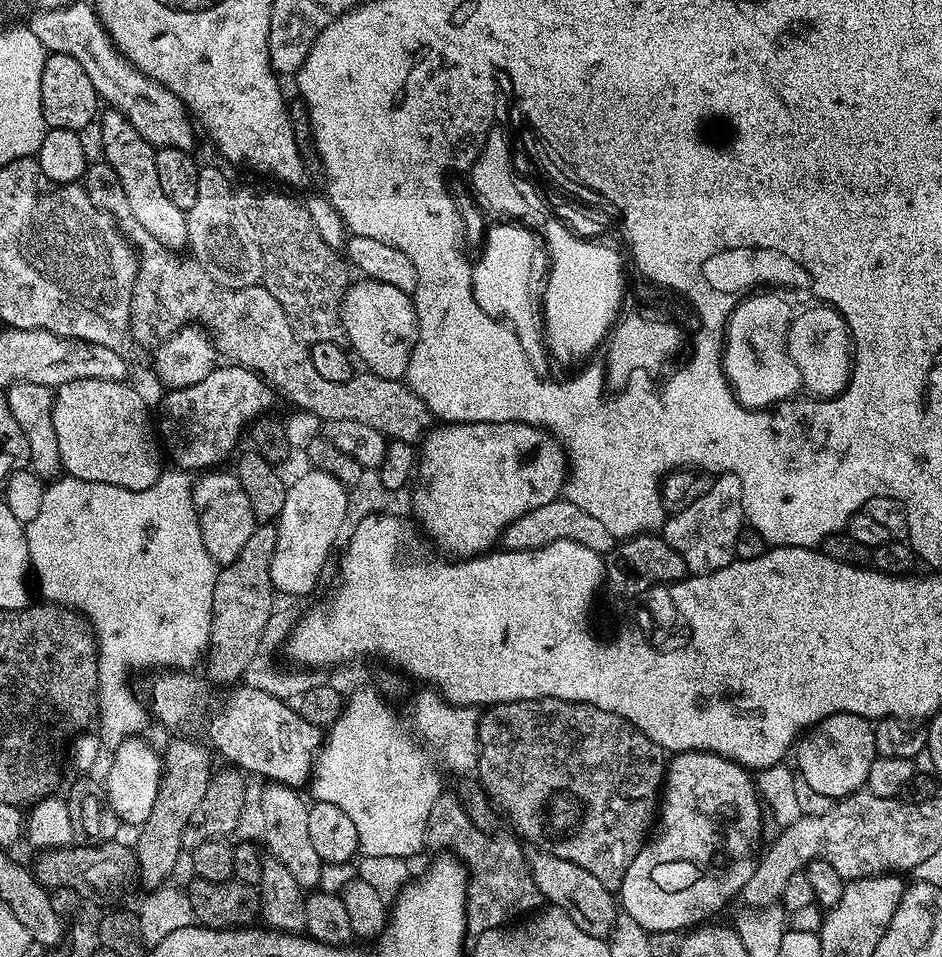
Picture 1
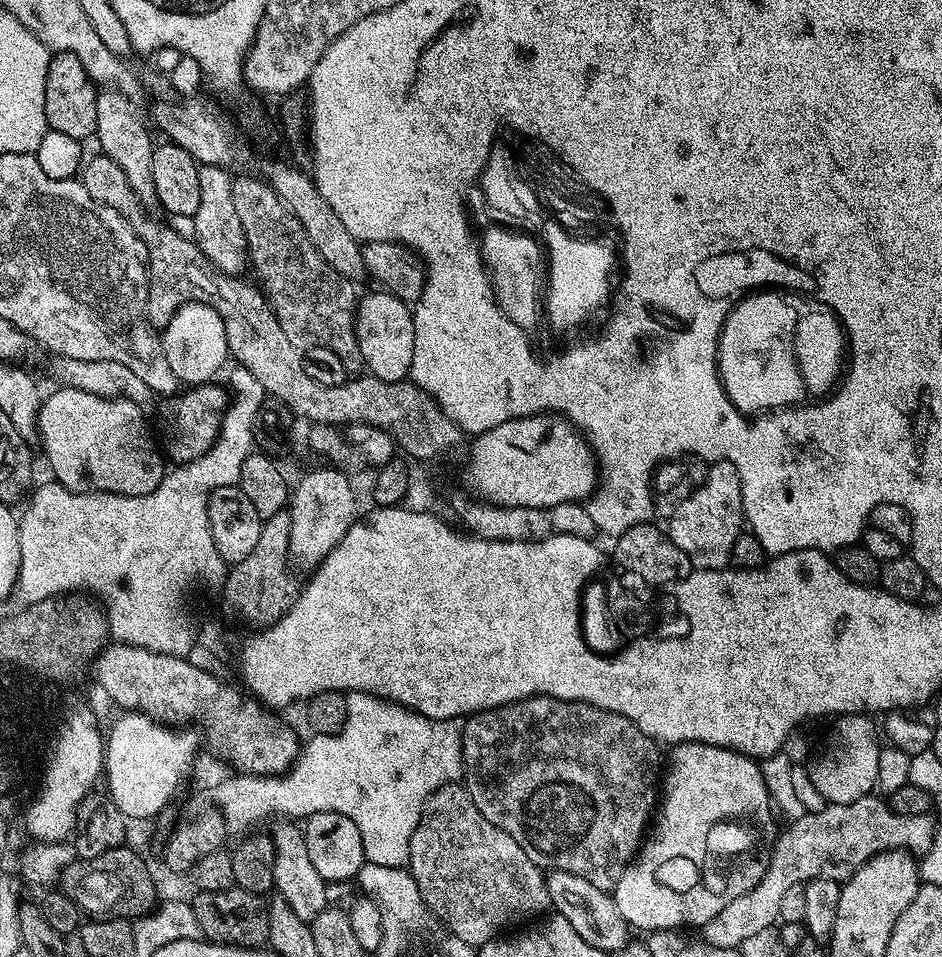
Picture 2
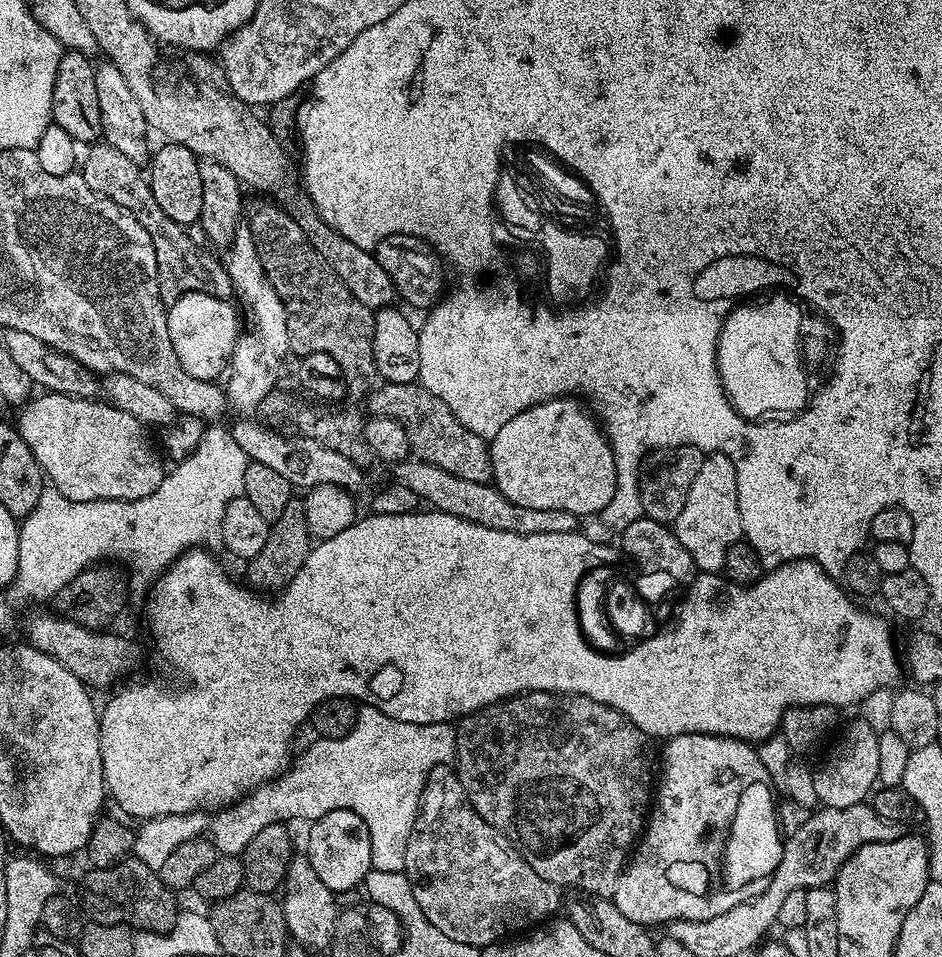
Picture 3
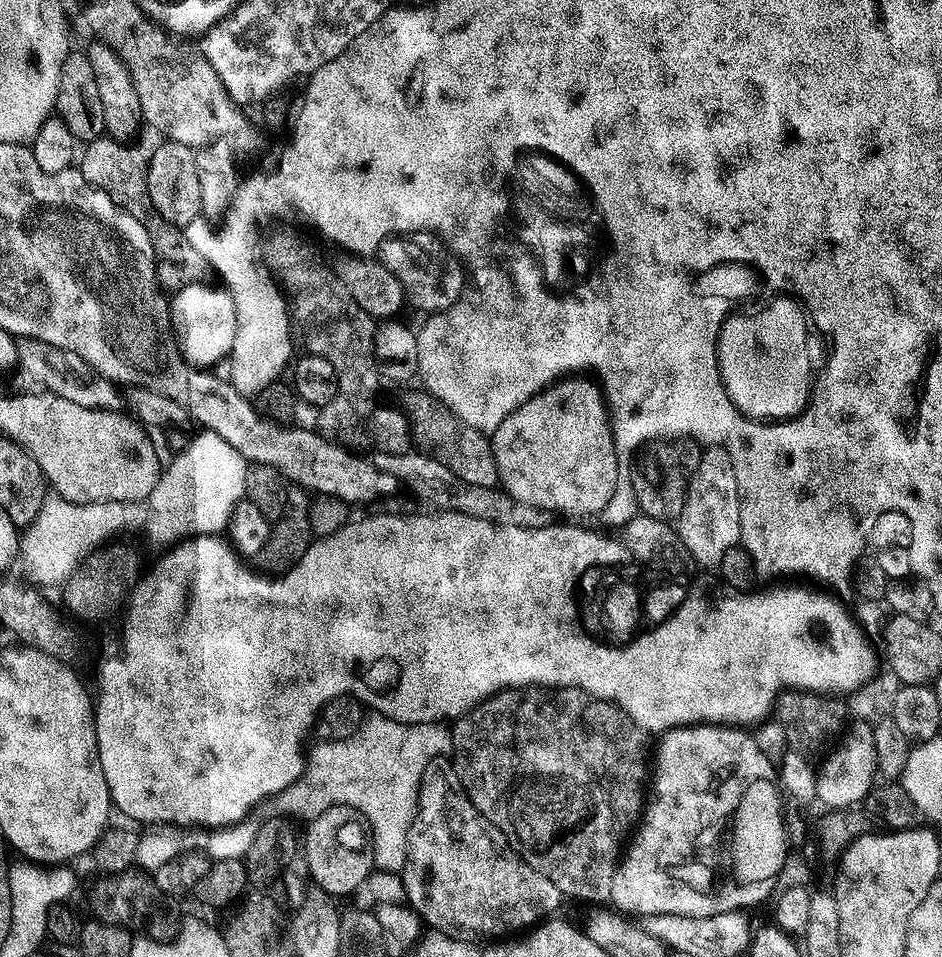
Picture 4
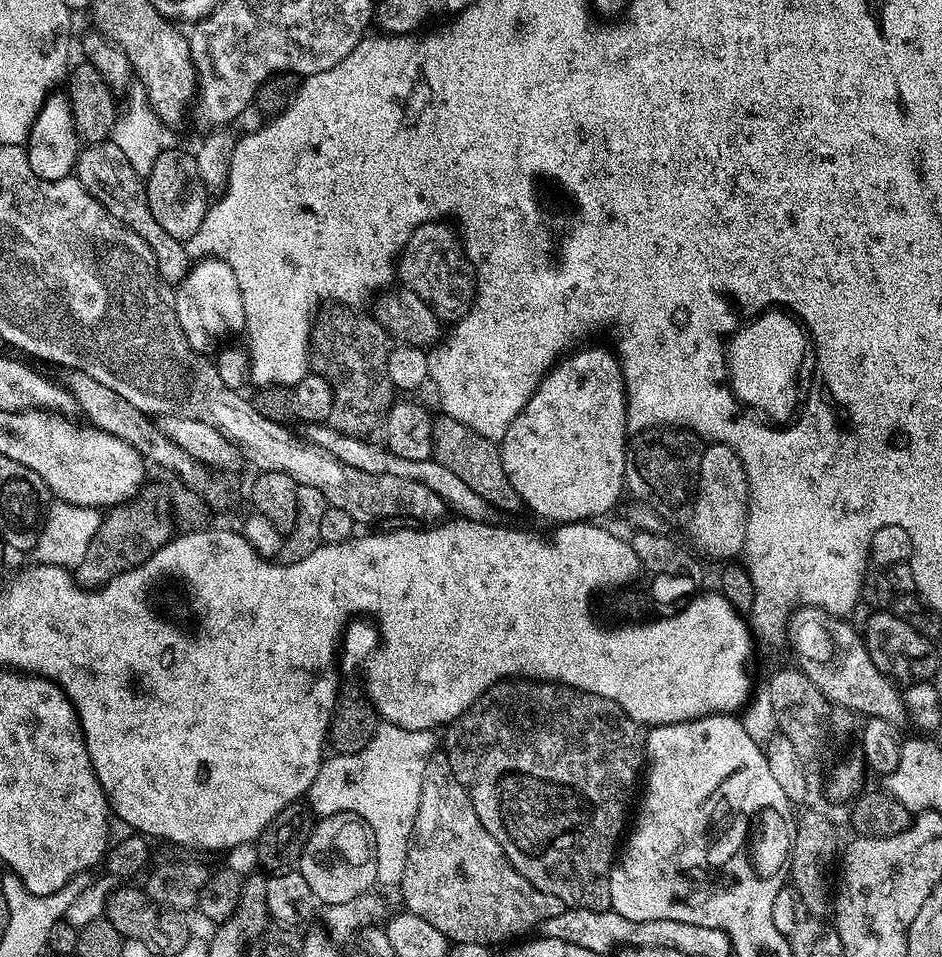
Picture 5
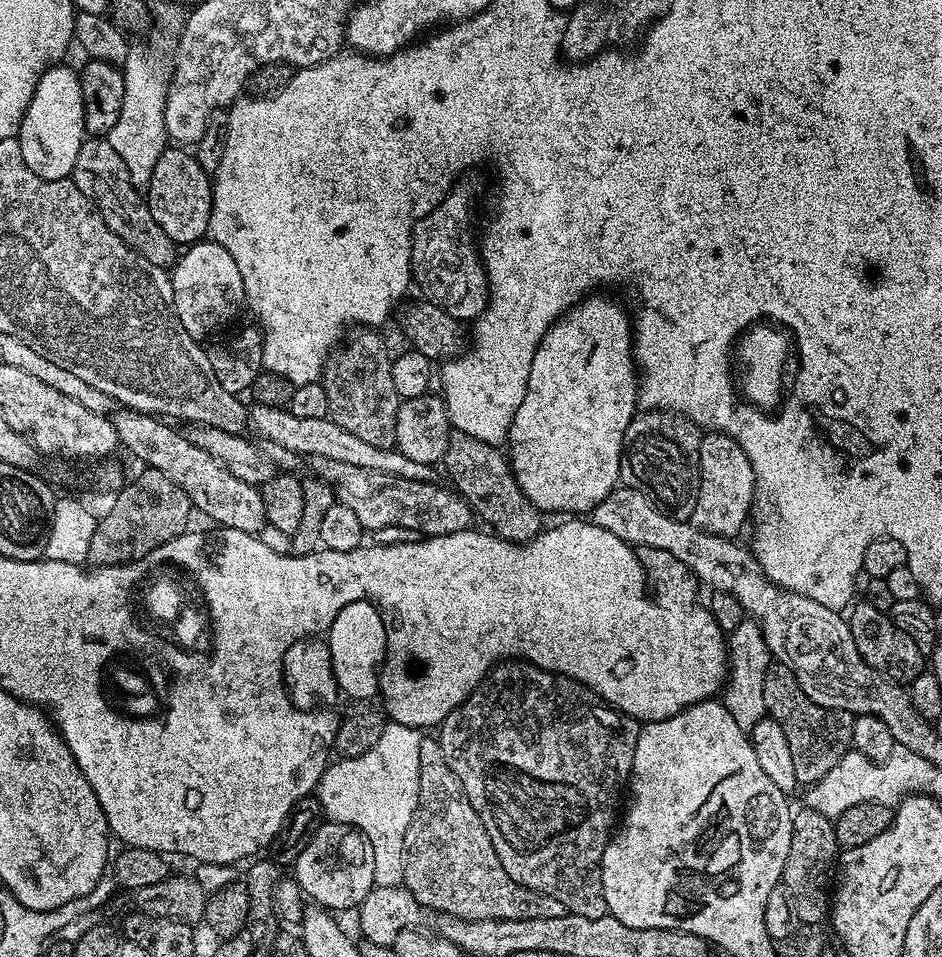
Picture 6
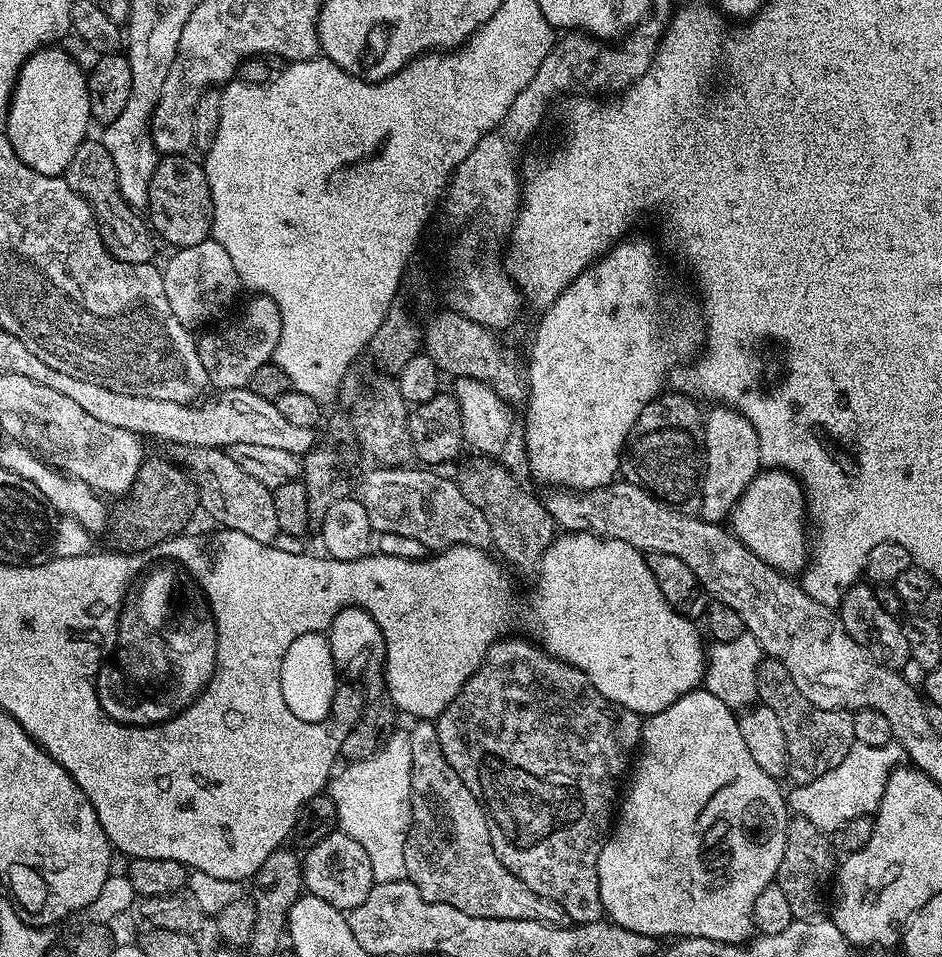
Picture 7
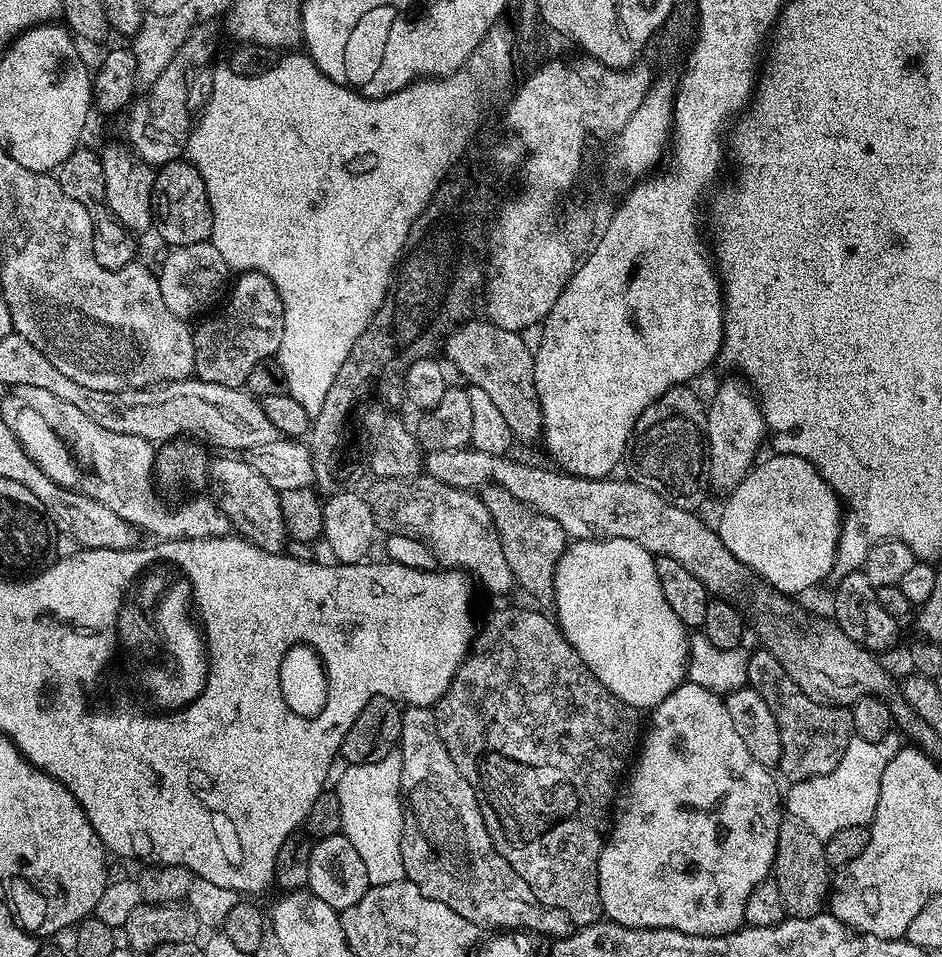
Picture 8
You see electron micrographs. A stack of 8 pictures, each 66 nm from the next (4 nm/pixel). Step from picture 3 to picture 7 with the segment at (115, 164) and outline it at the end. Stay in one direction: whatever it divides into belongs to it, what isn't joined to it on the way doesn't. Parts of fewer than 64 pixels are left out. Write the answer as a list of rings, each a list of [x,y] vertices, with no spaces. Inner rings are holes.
[[[85,138],[78,146],[78,150],[74,150],[74,158],[70,158],[70,166],[64,171],[64,181],[92,208],[96,216],[96,225],[100,227],[100,236],[115,260],[127,264],[149,263],[156,252],[157,241],[145,217],[122,198],[118,190],[118,178],[114,170],[114,158],[110,158],[110,150],[106,150],[106,146],[99,139],[92,139]]]

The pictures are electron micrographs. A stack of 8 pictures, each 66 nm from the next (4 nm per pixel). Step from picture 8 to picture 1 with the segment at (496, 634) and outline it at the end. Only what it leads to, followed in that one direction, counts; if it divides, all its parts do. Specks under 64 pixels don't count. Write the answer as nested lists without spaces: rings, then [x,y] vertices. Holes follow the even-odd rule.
[[[542,698],[541,700],[515,700],[505,704],[494,704],[483,709],[478,726],[478,755],[474,765],[475,771],[480,771],[479,787],[488,795],[493,805],[504,811],[504,816],[516,827],[515,835],[525,845],[541,852],[549,852],[551,856],[566,858],[566,862],[574,862],[582,866],[582,870],[590,870],[598,882],[613,890],[619,889],[622,878],[640,853],[650,836],[654,817],[658,812],[658,801],[662,796],[662,785],[666,775],[666,753],[658,747],[642,730],[638,730],[626,718],[618,714],[610,714],[610,710],[602,710],[593,704],[579,704],[573,700],[558,698]]]

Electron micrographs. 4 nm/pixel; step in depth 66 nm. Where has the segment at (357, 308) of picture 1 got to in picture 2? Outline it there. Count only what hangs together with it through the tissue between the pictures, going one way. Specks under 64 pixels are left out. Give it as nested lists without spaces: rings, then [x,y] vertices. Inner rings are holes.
[[[377,290],[369,296],[361,295],[356,306],[356,334],[361,350],[363,367],[373,376],[386,382],[398,382],[411,373],[416,353],[416,318],[413,309],[392,292]]]

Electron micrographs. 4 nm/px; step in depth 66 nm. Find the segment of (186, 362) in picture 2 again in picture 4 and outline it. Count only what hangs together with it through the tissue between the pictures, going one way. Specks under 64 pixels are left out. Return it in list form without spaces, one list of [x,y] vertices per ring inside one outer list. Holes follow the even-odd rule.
[[[197,282],[179,288],[171,297],[172,330],[176,333],[176,343],[180,345],[189,365],[211,369],[220,359],[227,357],[234,346],[236,333],[236,307],[232,301],[232,294],[227,288]]]

